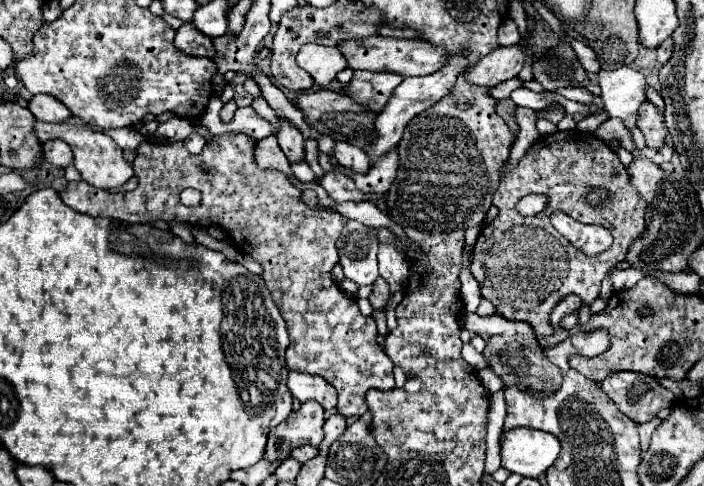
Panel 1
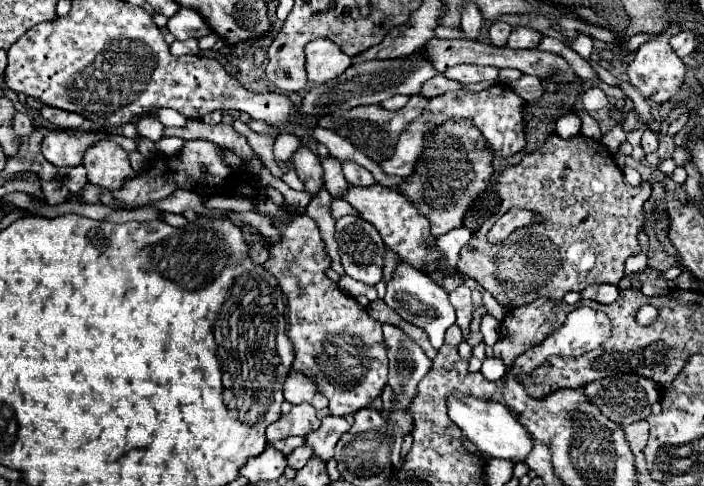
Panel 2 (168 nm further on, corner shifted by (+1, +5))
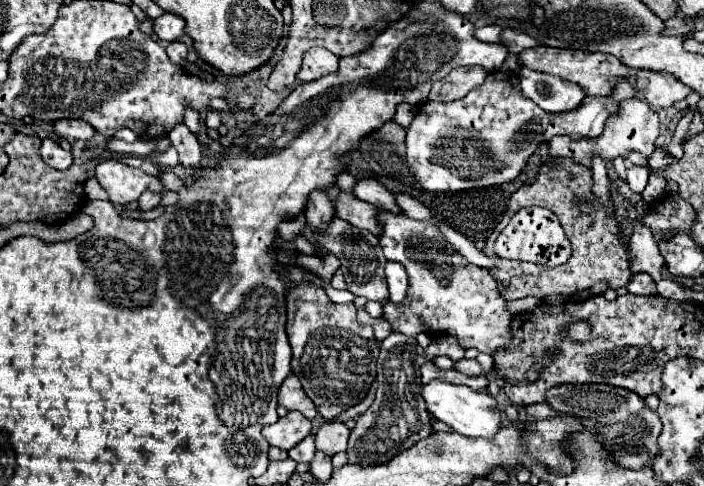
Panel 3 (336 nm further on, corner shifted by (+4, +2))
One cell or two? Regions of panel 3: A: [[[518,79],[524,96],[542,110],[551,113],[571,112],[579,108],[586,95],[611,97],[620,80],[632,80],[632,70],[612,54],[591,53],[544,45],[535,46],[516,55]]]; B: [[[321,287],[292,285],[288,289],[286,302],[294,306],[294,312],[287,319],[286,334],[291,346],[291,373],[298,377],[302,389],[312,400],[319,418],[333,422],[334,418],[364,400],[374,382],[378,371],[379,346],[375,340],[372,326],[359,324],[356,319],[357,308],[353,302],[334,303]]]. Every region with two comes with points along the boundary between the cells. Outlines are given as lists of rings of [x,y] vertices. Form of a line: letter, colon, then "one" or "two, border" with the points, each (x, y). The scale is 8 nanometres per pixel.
A: two, border (519, 64), (521, 63), (531, 69), (552, 73), (573, 81), (586, 94)
B: one

